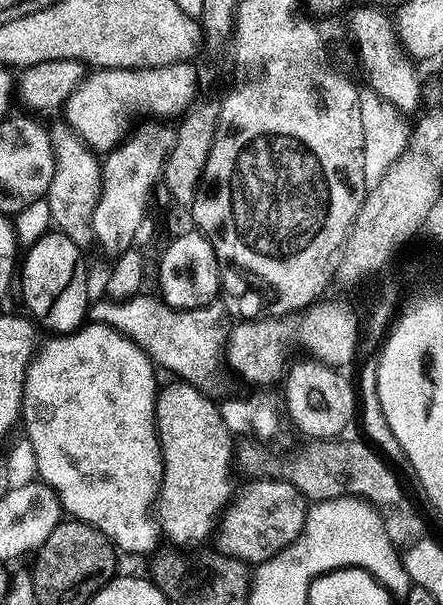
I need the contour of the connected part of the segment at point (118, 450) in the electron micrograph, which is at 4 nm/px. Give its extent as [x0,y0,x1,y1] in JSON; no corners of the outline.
[21,322,163,554]

